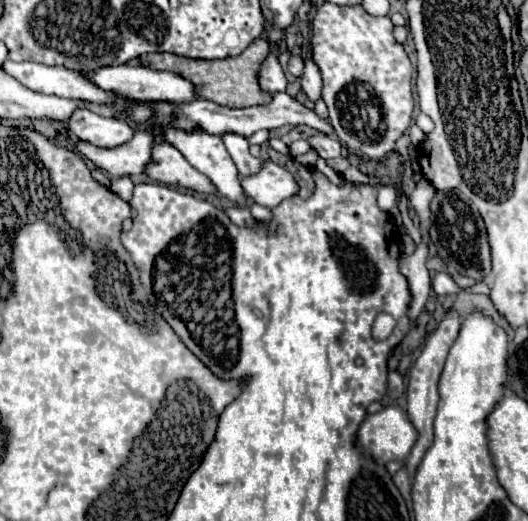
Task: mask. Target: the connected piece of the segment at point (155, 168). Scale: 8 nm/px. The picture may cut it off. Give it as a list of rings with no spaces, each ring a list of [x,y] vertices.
[[[158,142],[154,146],[152,154],[152,164],[146,166],[146,174],[162,184],[168,186],[180,186],[188,188],[200,194],[216,194],[216,186],[202,174],[198,172],[178,148],[174,148],[168,142]]]

